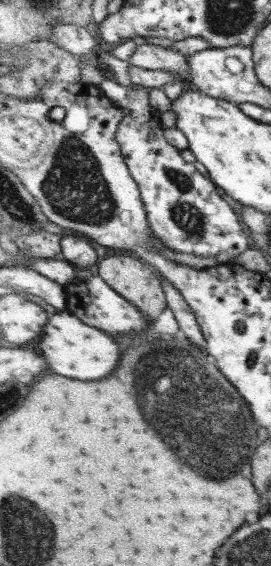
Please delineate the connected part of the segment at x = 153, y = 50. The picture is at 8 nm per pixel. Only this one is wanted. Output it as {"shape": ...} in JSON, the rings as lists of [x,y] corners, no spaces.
{"shape":[[[146,42],[137,47],[130,64],[146,70],[169,70],[184,80],[190,78],[189,55]]]}

